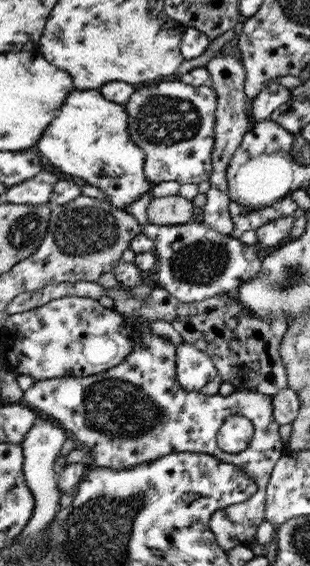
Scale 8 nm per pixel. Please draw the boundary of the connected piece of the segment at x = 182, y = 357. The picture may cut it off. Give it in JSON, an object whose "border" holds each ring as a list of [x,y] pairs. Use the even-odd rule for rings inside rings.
{"border":[[[182,340],[177,348],[177,381],[182,389],[188,392],[200,391],[214,378],[219,376],[218,369],[214,367],[212,358],[209,358],[194,345]]]}

